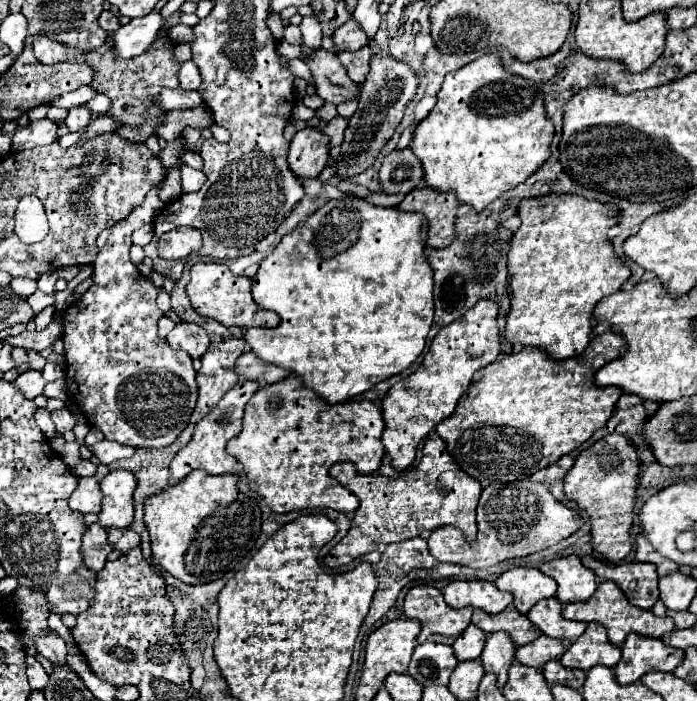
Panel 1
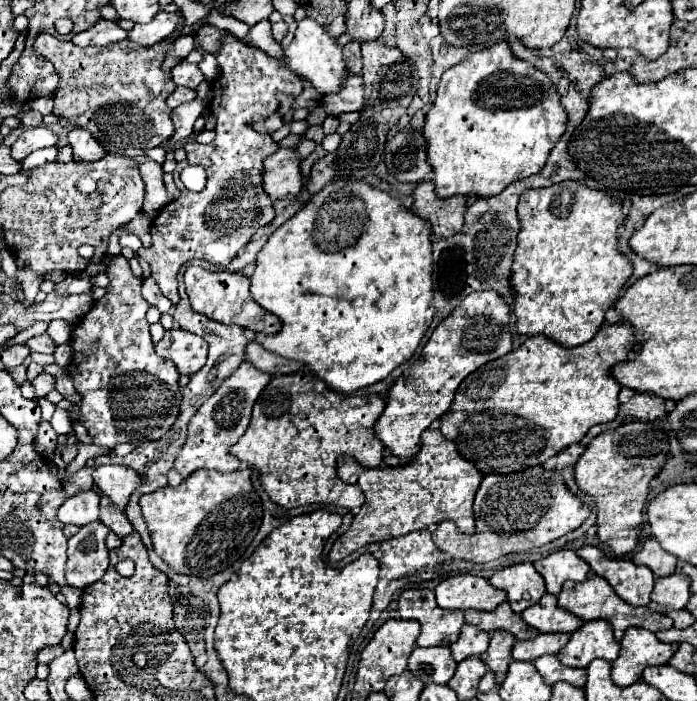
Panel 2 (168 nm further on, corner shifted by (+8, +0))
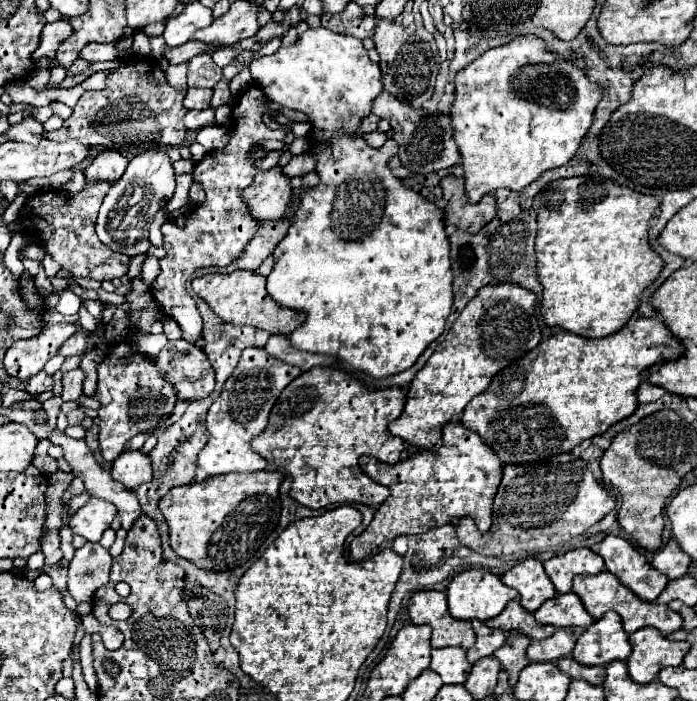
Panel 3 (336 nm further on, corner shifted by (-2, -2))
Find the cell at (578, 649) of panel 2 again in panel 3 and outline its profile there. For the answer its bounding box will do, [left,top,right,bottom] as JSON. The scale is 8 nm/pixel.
[572,612,632,666]

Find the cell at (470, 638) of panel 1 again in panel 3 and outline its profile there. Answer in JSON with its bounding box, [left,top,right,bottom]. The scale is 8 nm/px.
[466,620,506,664]

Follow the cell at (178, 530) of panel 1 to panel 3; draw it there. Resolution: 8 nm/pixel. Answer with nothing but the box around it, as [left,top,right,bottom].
[158,470,282,570]

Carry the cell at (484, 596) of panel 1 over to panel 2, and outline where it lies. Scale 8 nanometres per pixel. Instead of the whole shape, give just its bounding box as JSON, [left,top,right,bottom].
[436,574,506,610]

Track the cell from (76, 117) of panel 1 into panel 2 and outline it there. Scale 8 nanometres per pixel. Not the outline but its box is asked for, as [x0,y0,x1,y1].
[68,130,104,162]

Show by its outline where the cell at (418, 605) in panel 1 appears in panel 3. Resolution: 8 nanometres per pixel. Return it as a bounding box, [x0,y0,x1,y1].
[408,590,476,648]

